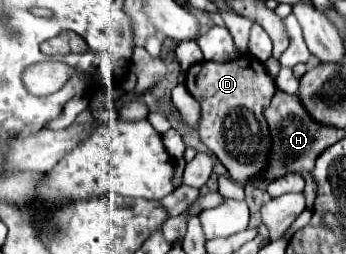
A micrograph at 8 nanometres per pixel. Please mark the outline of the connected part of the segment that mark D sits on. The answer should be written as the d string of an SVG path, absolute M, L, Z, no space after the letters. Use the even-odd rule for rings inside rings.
M243 55L225 63L201 61L187 69L185 87L201 103L199 137L225 165L231 179L241 185L251 185L253 179L263 177L273 147L263 109L275 95L275 81L265 65L253 55Z

